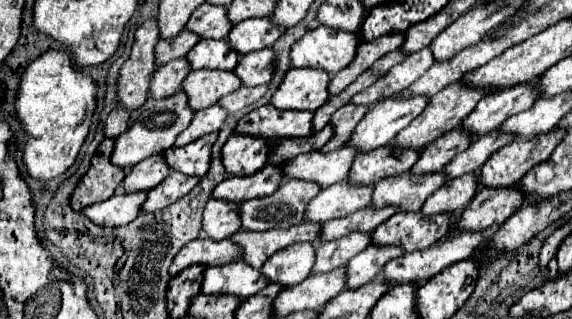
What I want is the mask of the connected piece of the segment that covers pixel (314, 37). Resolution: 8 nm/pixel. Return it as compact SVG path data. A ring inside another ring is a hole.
M320 25L292 45L290 61L292 67L310 67L334 77L354 59L356 47L356 33L344 33Z

